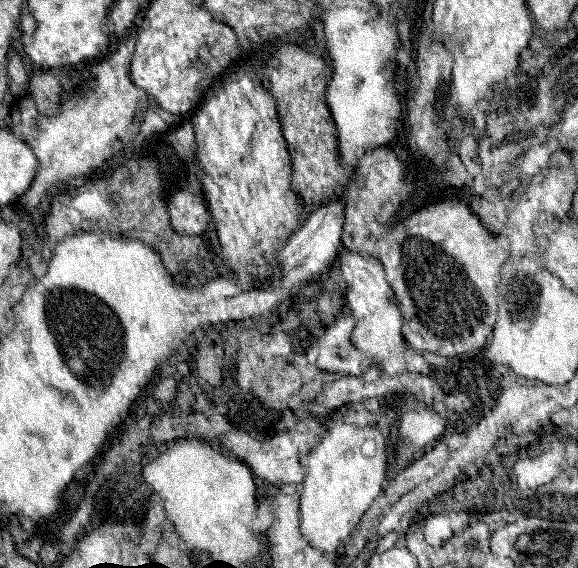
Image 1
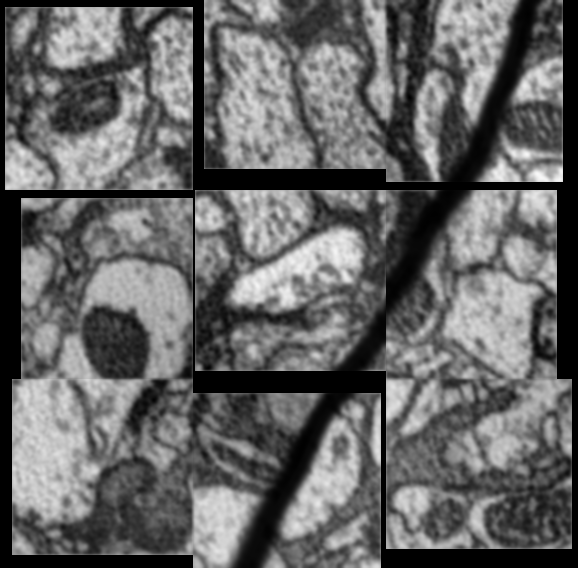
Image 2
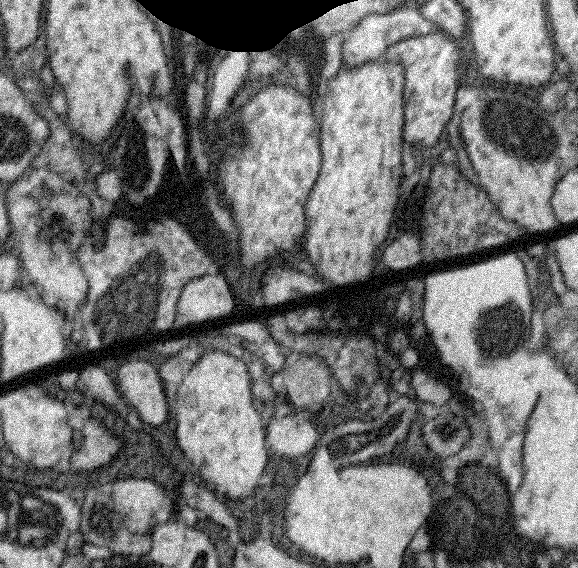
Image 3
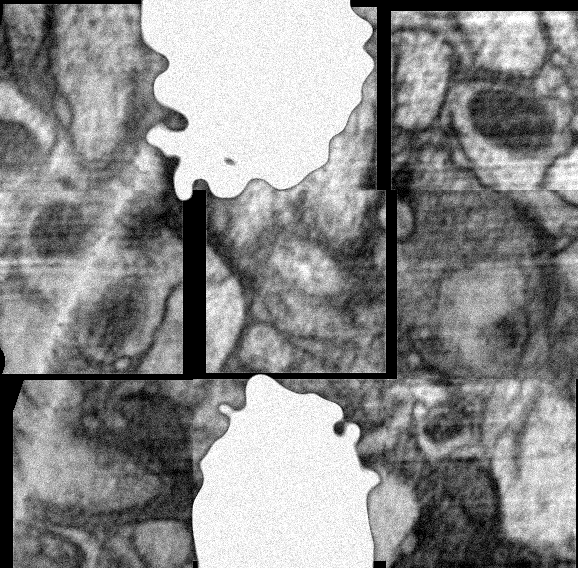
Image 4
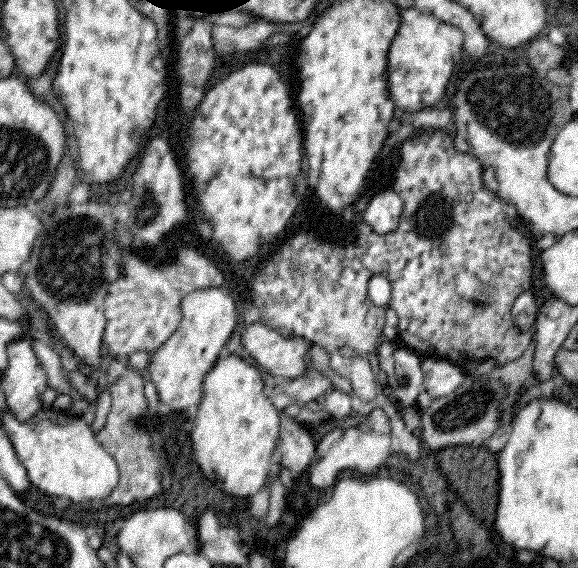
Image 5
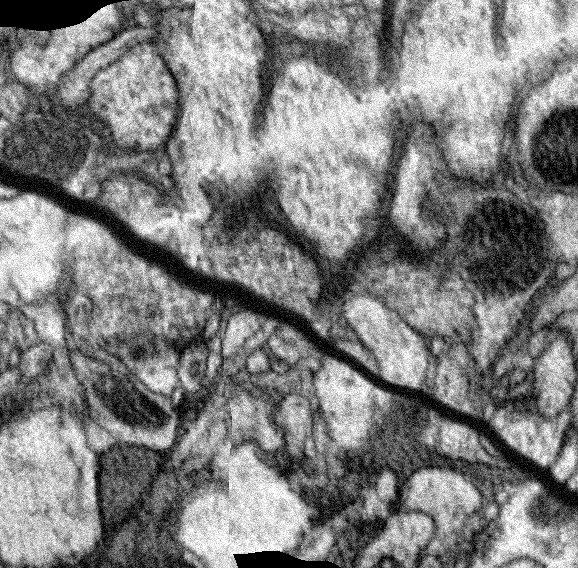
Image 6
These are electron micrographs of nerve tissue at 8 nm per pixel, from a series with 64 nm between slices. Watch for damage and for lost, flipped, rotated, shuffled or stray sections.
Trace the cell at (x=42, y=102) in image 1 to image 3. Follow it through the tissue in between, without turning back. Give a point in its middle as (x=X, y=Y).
(x=551, y=99)

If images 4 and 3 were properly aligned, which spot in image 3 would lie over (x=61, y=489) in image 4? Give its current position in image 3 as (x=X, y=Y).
(x=39, y=448)

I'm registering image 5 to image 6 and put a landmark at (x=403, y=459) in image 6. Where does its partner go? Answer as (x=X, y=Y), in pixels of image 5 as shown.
(x=193, y=499)

